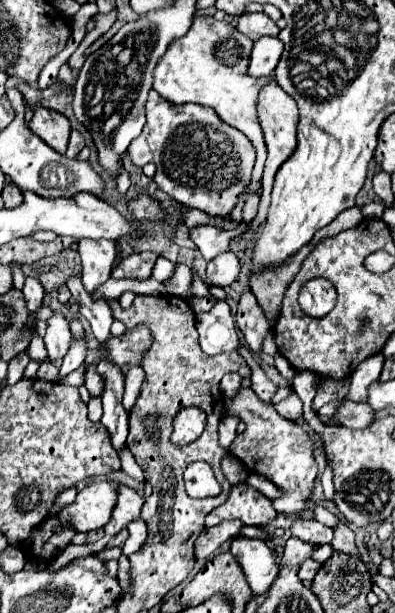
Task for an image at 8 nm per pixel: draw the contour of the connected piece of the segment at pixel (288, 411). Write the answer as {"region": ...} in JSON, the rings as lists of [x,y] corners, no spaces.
{"region":[[[290,393],[286,399],[276,403],[274,407],[284,419],[290,419],[290,421],[296,421],[302,415],[302,401],[298,399],[296,393]]]}

